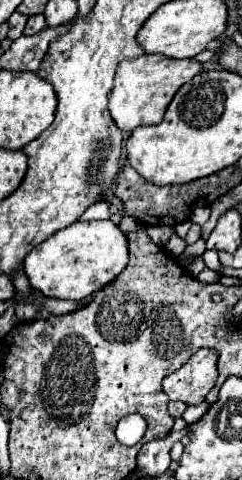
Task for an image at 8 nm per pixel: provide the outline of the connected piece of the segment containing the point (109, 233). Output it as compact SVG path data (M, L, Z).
M111 220L73 222L47 238L43 244L35 246L35 250L25 256L23 270L31 288L47 298L83 300L107 286L107 282L111 282L111 278L127 266L127 260L127 236L117 224Z

